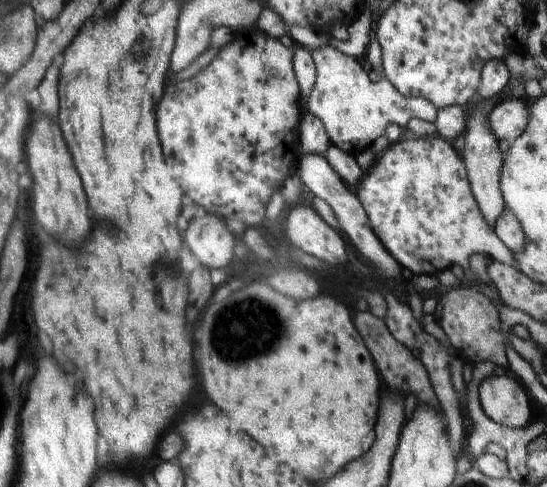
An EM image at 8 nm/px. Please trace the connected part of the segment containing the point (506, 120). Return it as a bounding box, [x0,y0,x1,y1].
[487,97,528,144]

